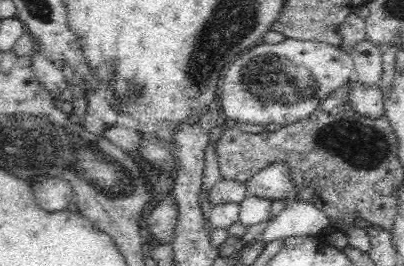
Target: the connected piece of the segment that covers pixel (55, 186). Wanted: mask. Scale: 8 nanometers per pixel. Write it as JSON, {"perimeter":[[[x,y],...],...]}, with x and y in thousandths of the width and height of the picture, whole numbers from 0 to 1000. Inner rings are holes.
{"perimeter":[[[114,669],[104,688],[77,688],[89,763],[116,797],[163,789],[181,752],[181,707],[168,680]]]}

